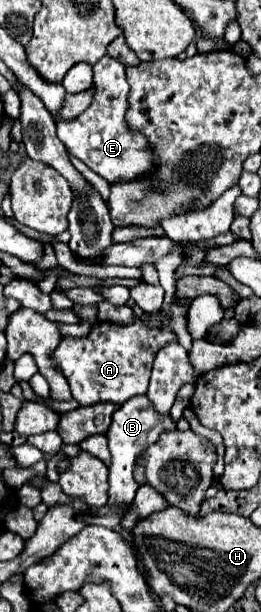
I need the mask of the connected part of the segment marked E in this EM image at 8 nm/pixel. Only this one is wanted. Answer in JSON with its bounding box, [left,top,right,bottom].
[56,55,160,185]

